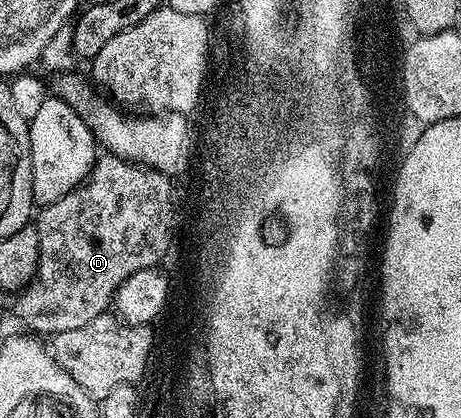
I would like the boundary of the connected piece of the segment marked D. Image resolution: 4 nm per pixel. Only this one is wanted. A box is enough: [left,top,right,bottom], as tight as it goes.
[16,155,172,335]

